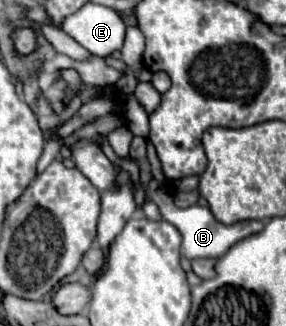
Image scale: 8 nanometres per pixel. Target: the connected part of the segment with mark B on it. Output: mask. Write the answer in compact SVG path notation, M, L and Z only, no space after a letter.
M152 180L150 182L150 188L148 188L148 196L158 204L160 208L160 214L166 222L174 224L182 236L182 246L180 246L180 254L186 256L188 260L194 260L194 258L222 258L238 240L244 240L246 236L252 236L252 234L258 234L262 232L264 228L264 222L260 220L248 220L248 222L236 222L232 226L224 226L222 222L218 222L210 208L208 206L188 206L188 208L178 208L172 204L170 196L162 190L162 186Z

